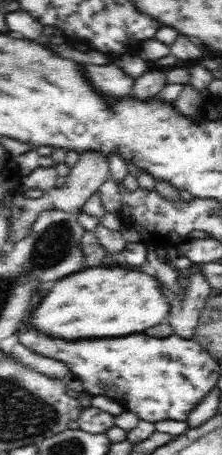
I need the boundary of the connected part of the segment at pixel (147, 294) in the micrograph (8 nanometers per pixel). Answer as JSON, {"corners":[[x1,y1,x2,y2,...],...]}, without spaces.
{"corners":[[146,266,88,268,52,283,45,301,35,306,35,323,45,333,76,340,79,337,112,338,143,332,163,323,171,311,169,295,159,277]]}

